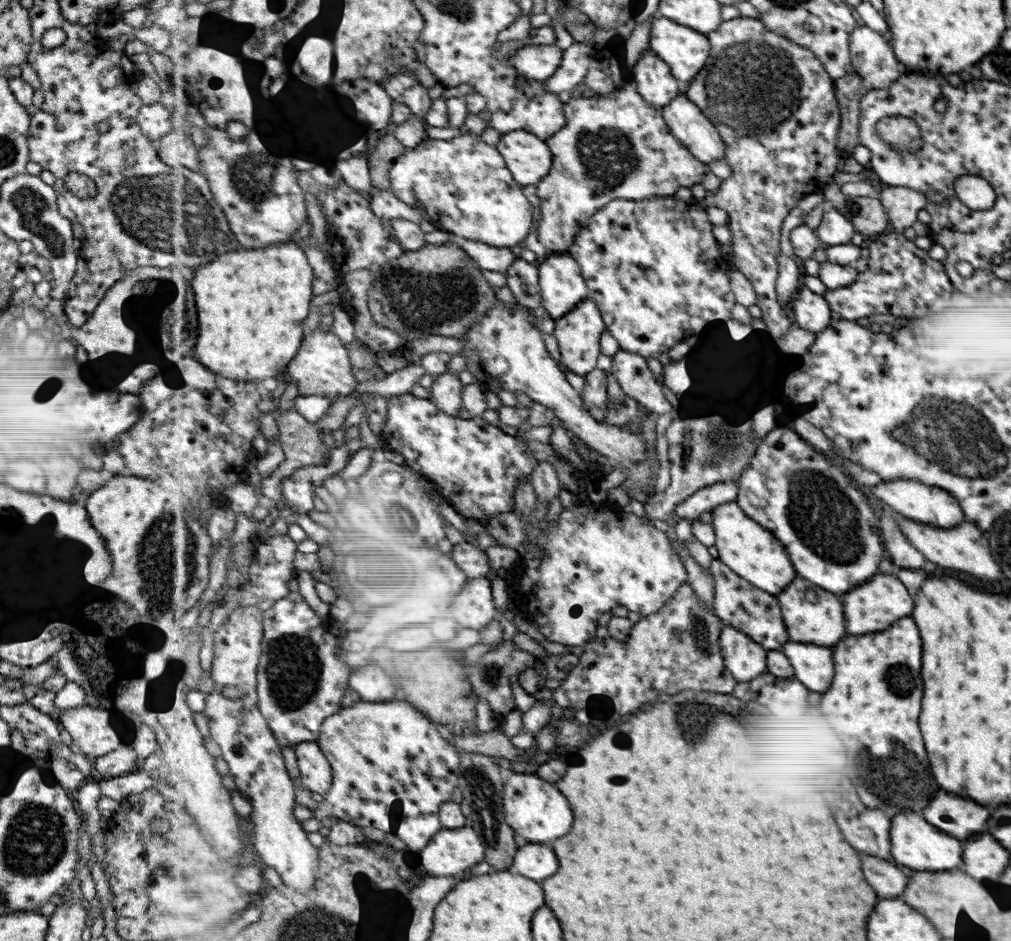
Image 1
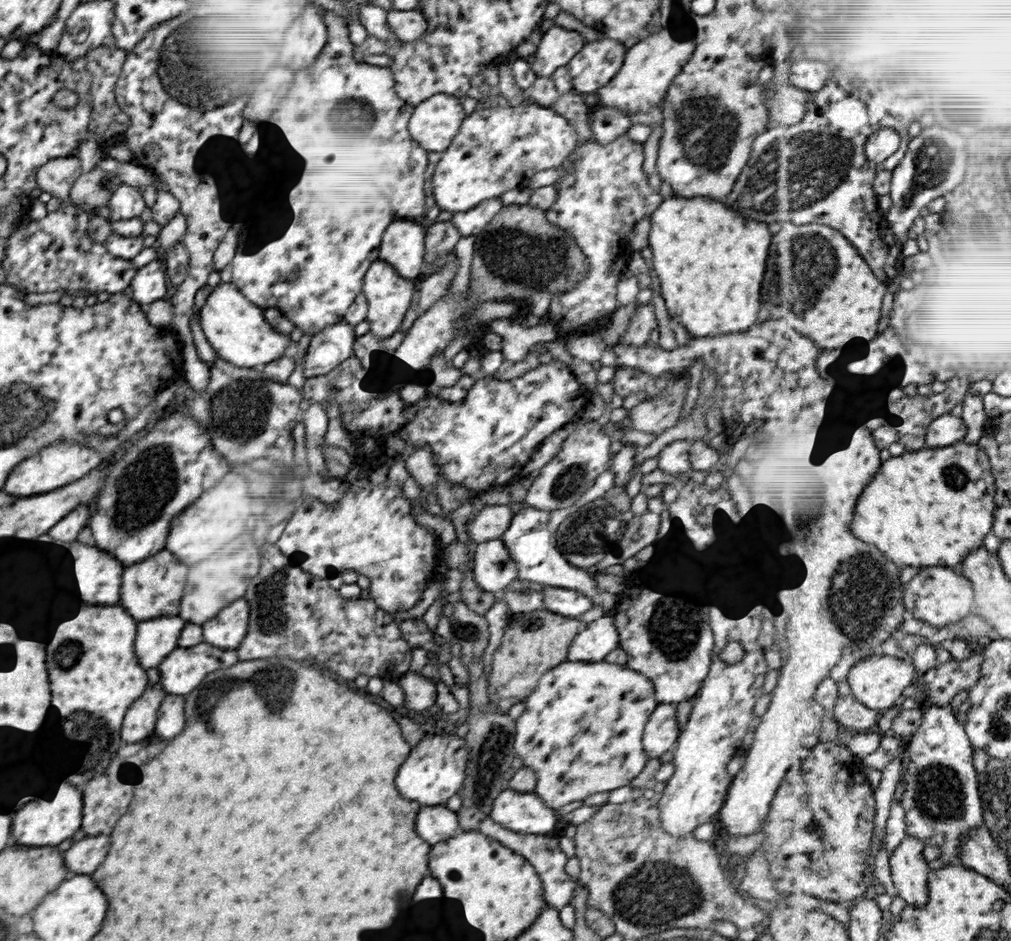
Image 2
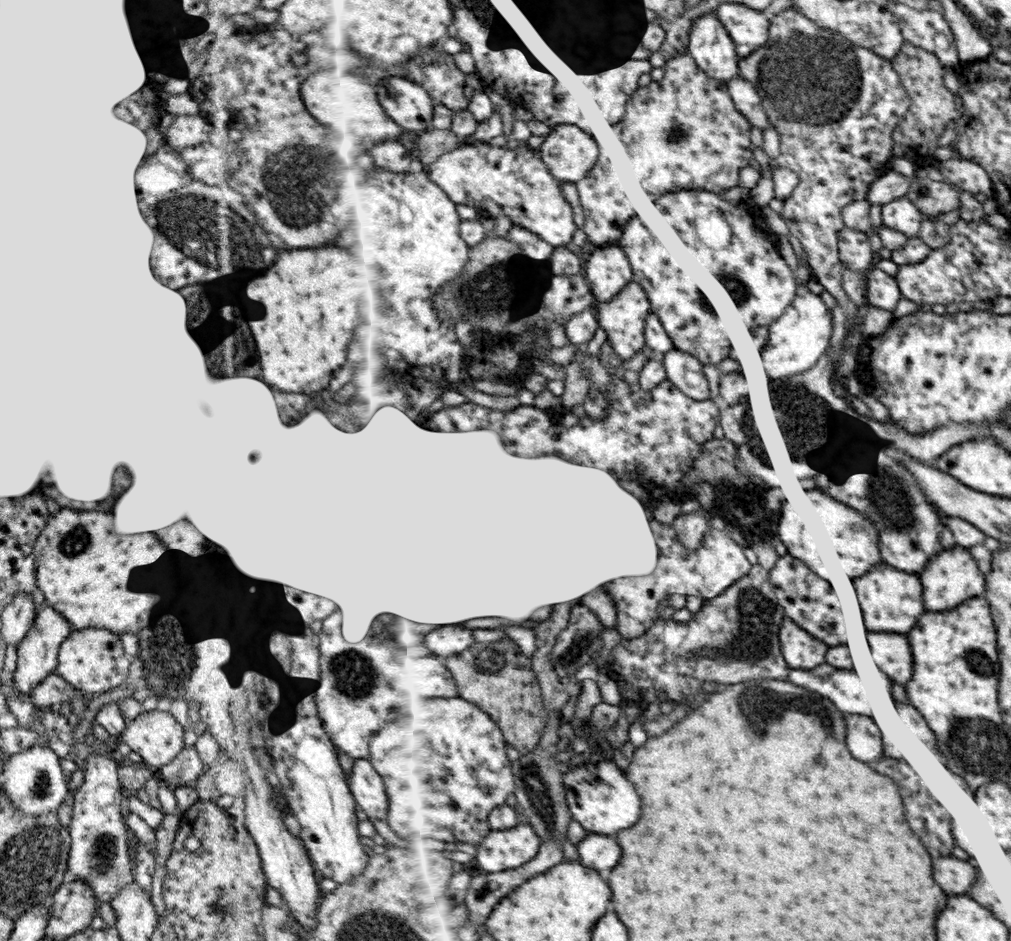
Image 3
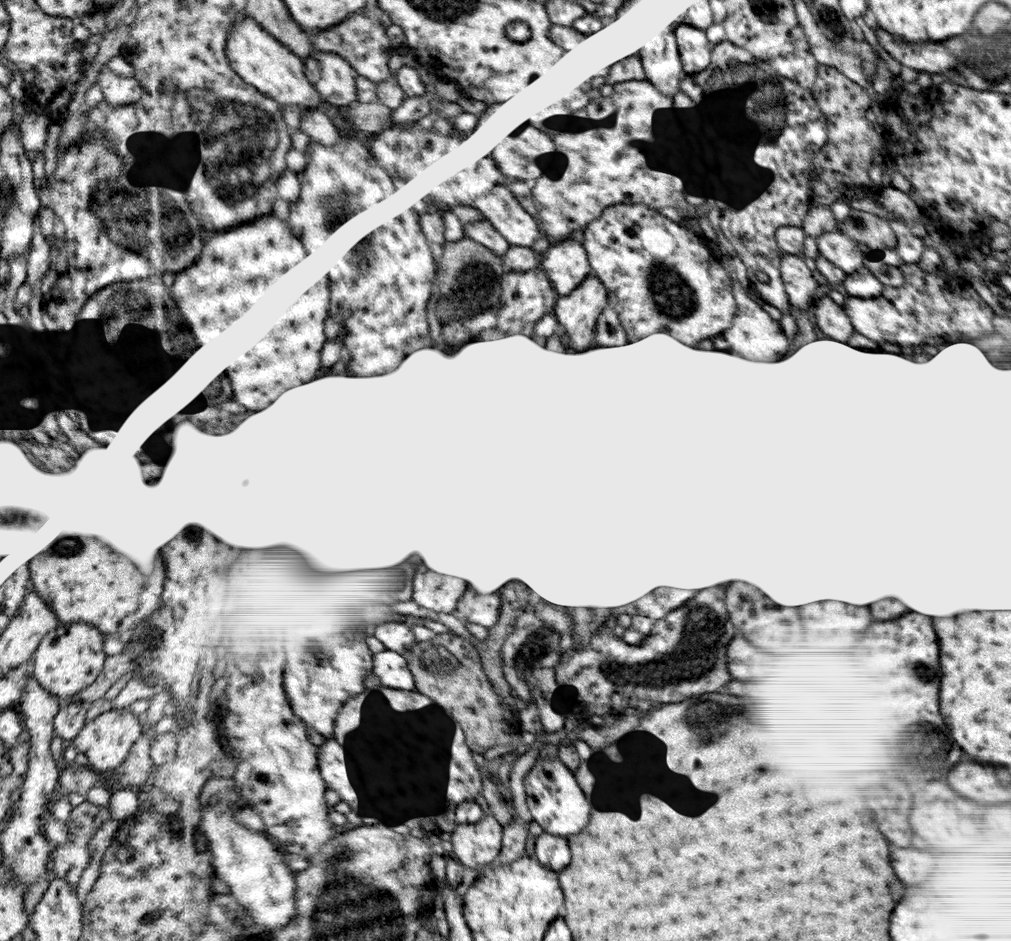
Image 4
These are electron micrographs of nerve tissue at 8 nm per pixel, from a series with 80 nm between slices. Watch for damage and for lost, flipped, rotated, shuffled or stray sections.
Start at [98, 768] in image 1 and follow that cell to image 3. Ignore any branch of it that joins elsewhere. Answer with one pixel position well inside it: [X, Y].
[185, 767]

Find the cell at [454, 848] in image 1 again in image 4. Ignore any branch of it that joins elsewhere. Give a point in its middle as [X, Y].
[473, 845]

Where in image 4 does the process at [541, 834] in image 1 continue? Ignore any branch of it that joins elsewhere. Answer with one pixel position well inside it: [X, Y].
[554, 798]

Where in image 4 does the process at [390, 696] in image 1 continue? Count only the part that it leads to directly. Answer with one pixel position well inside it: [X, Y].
[393, 669]

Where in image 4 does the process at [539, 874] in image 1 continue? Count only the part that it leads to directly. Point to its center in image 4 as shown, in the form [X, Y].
[557, 852]

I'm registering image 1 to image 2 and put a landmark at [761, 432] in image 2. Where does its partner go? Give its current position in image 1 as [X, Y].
[205, 473]

